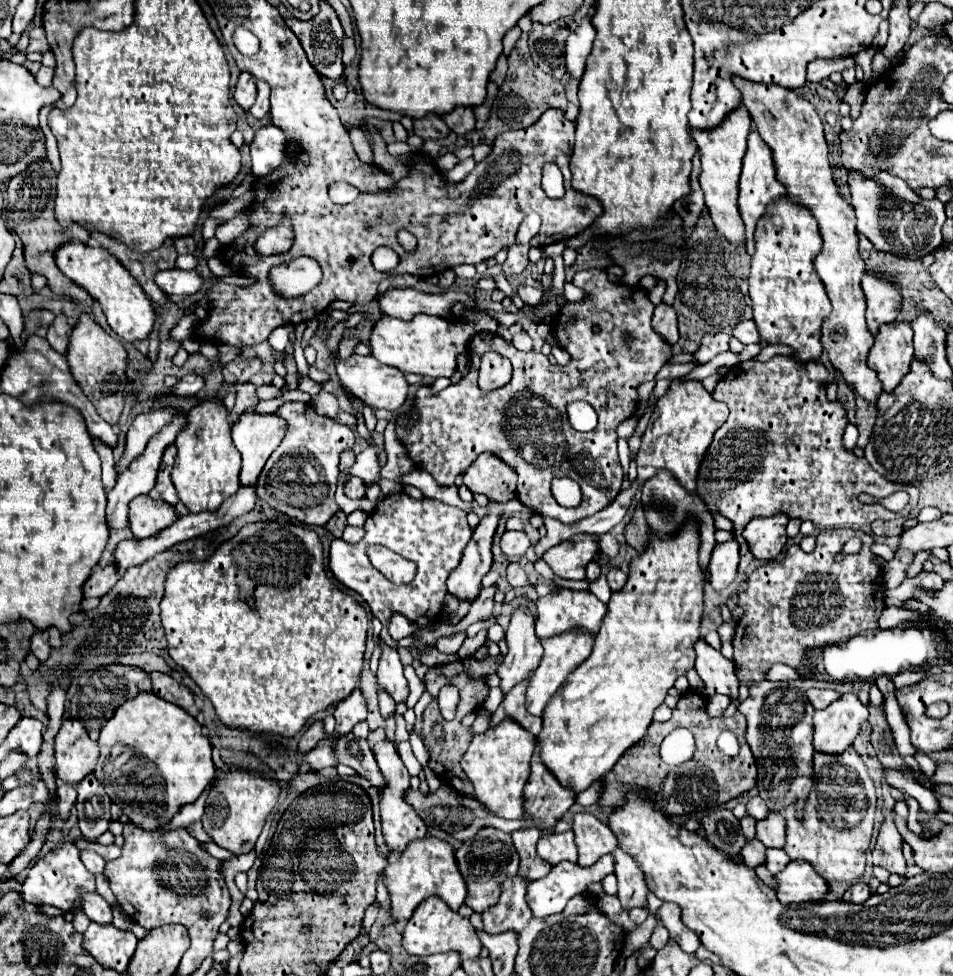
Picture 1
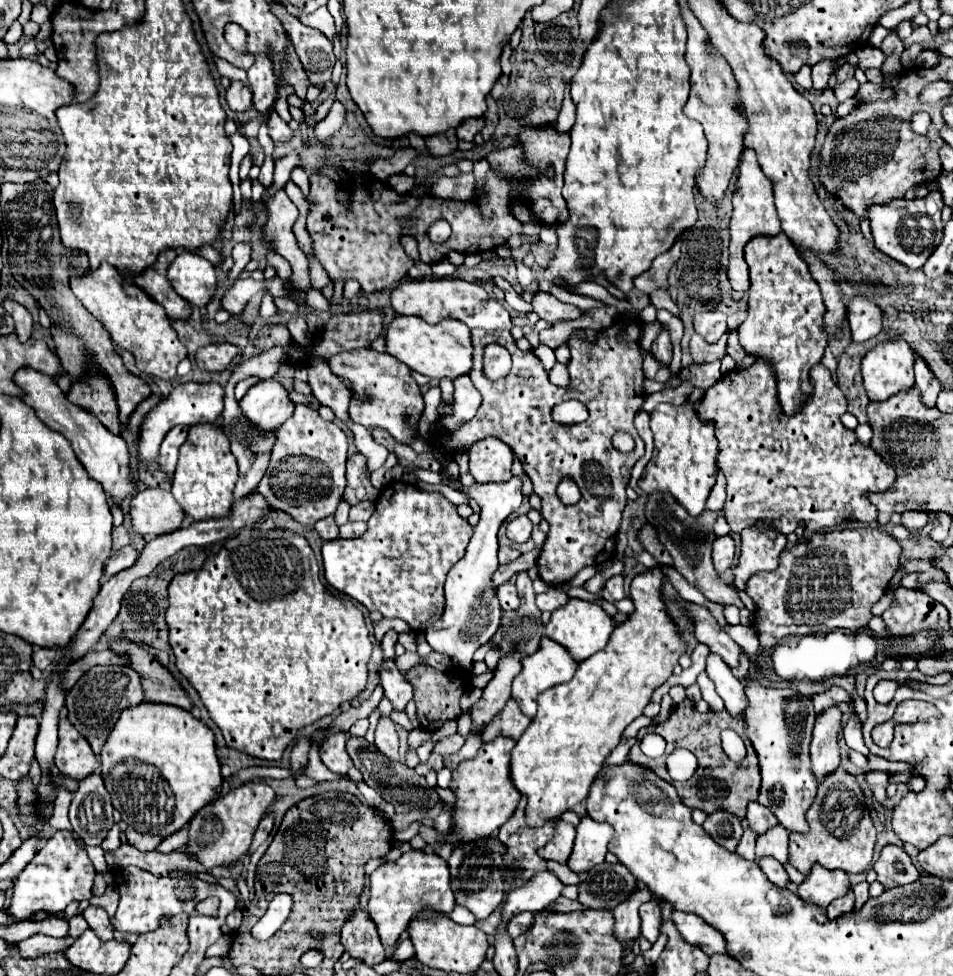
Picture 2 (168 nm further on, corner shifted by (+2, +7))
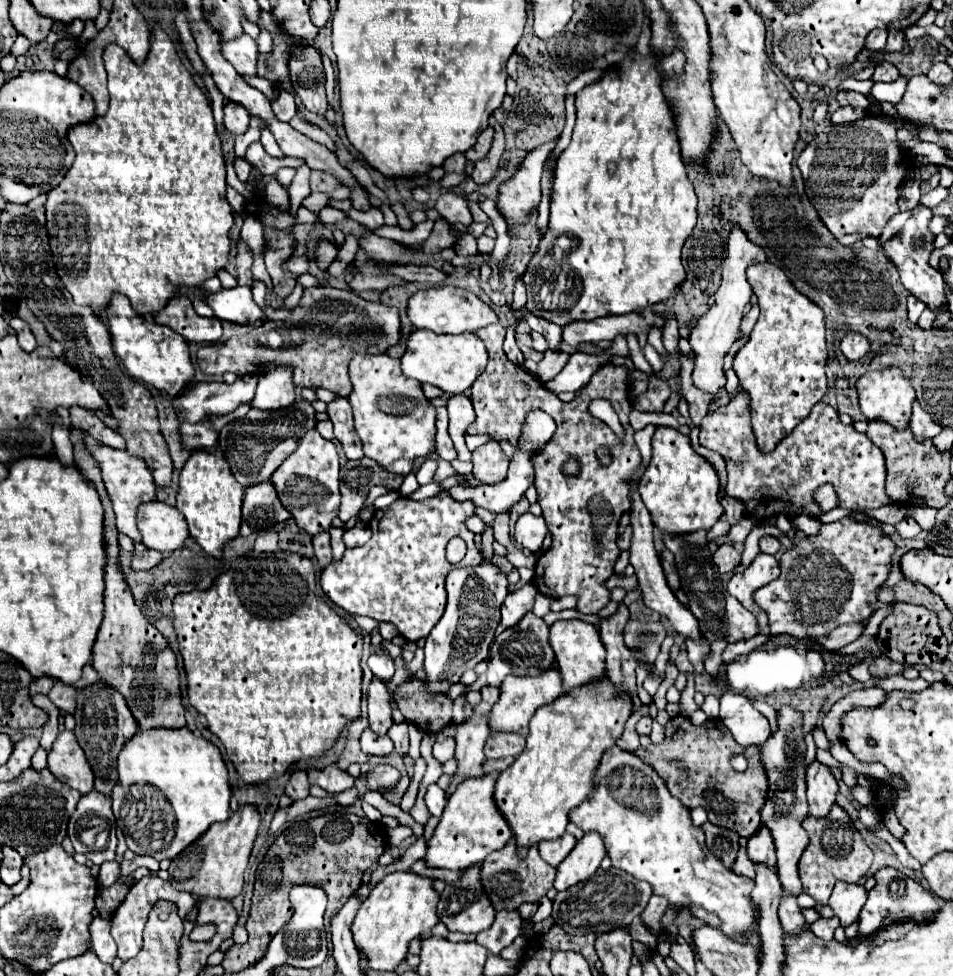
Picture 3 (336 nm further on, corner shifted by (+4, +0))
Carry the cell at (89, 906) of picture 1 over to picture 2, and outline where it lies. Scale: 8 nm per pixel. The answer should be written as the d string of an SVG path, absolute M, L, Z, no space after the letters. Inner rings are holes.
M90 905L90 907L84 911L84 919L88 921L88 925L92 927L92 931L94 931L98 937L102 937L104 941L114 939L114 927L112 927L112 923L110 923L108 913L106 913L102 907Z

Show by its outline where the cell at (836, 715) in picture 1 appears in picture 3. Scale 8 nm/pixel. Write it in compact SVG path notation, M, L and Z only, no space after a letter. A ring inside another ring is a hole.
M814 760L806 770L806 784L808 784L810 816L826 816L838 792L838 782L834 774L826 764Z

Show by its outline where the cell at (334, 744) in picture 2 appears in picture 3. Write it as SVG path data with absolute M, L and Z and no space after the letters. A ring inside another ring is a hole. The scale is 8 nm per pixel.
M332 764L324 770L310 768L308 776L310 776L312 784L316 784L328 792L342 792L342 790L348 790L354 786L354 778L348 772L340 770L336 764Z

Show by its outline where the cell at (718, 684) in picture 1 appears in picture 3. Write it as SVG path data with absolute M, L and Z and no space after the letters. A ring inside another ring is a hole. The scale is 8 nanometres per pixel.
M726 690L720 698L720 720L740 746L758 746L770 736L768 720L752 708L748 698L736 696L732 690Z

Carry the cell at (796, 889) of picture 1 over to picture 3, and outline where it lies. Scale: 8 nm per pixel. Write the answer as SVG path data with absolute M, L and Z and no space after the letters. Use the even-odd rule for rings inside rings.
M838 882L830 896L830 904L816 904L814 910L826 918L838 916L844 926L850 926L858 918L864 902L866 902L866 890L862 886Z

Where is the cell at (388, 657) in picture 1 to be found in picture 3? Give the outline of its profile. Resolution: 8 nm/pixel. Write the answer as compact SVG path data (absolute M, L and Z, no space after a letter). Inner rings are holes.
M400 722L400 724L390 726L388 736L390 736L390 740L394 742L394 748L396 748L396 752L398 752L400 756L408 752L408 724L406 724L406 722Z

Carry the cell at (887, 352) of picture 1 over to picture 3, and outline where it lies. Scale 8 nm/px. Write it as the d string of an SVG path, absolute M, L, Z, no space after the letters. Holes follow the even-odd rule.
M890 366L884 370L866 372L864 376L860 376L856 388L858 388L858 396L860 396L860 410L868 420L880 418L880 420L886 420L886 422L898 426L900 430L908 426L910 414L912 414L914 388L912 388L912 382L906 378L902 368Z

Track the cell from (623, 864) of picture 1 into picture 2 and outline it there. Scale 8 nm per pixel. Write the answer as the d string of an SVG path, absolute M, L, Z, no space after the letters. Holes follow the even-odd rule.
M638 885L638 889L626 899L622 901L612 913L614 913L614 935L616 941L620 941L622 945L628 941L636 941L640 935L640 915L638 915L638 907L646 901L652 899L652 893L648 891L648 887Z

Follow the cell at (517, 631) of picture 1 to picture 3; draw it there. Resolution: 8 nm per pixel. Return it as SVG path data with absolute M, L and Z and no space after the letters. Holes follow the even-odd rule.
M490 712L488 714L472 714L470 720L456 726L456 760L458 772L452 786L446 790L450 794L462 780L470 776L482 776L484 770L480 764L484 762L484 744L490 736Z

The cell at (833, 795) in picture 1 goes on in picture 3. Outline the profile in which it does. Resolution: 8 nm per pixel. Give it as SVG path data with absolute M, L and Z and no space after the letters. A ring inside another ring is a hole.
M834 804L830 808L828 816L824 816L824 818L808 816L804 820L804 830L810 836L810 844L806 846L806 850L798 862L798 868L800 868L800 880L804 886L804 892L810 894L816 902L826 904L836 880L858 882L862 876L868 874L870 864L872 864L872 850L868 848L868 844L856 830L852 818L848 816L848 812L842 806Z

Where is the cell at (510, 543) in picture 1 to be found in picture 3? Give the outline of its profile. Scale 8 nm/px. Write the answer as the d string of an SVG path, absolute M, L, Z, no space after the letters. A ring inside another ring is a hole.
M530 512L522 514L516 522L516 528L514 528L516 544L520 548L530 550L530 552L540 550L546 534L548 534L548 528L546 528L546 522L542 520L542 516L532 516Z

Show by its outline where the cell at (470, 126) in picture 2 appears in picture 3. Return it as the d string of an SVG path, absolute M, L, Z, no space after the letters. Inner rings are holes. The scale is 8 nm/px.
M488 126L480 136L478 136L478 142L470 148L470 150L466 150L464 152L464 156L468 158L468 160L480 160L482 156L486 156L486 152L488 152L488 148L490 148L490 142L492 142L492 134L494 134L494 128L492 126Z

